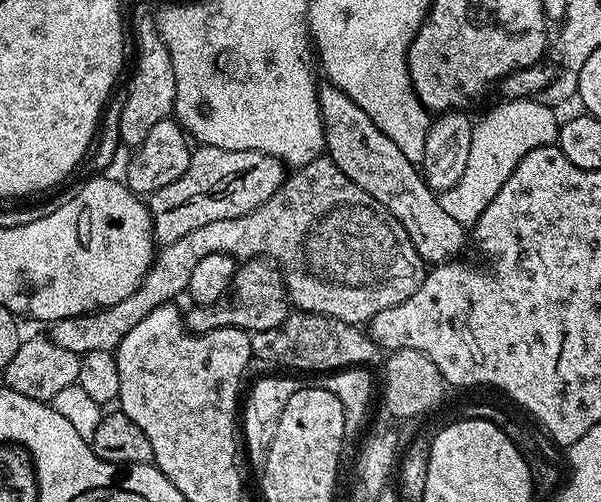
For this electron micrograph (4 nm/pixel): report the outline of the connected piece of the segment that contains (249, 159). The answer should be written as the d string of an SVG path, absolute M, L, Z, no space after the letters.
M200 145L192 149L190 167L186 175L176 179L162 191L151 194L146 204L152 212L152 236L161 246L190 235L206 223L222 219L238 219L266 203L286 180L286 166L274 155L262 151L226 151L222 147Z

